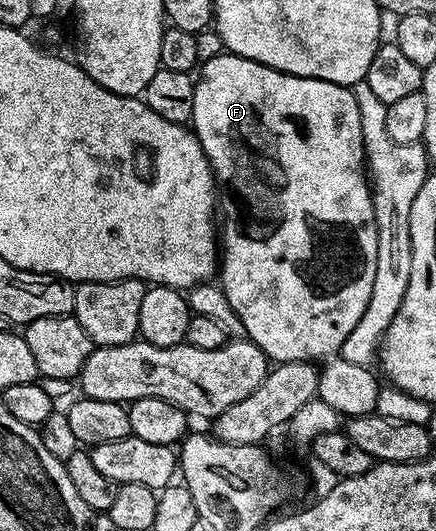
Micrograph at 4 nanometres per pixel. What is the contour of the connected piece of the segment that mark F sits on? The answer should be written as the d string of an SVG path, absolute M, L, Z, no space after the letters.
M226 50L220 51L219 56L209 58L202 61L201 67L195 76L195 89L193 90L193 114L189 121L190 127L193 129L197 139L201 142L201 146L205 150L207 159L211 162L211 172L215 175L216 185L221 186L221 191L217 196L217 212L221 217L221 276L223 272L223 280L221 279L221 287L225 298L229 298L229 306L233 306L233 310L237 314L237 318L241 318L241 326L245 326L247 331L246 339L254 342L259 349L267 355L268 361L275 364L284 364L285 362L320 362L326 356L331 356L340 351L345 342L345 338L349 338L353 326L357 326L357 322L361 322L361 314L365 314L365 306L369 306L369 294L373 294L373 277L377 275L377 218L373 210L373 198L371 197L371 185L369 183L369 173L365 167L365 157L363 155L363 139L361 138L361 114L357 110L357 98L354 91L350 87L334 84L333 82L325 82L317 78L305 78L304 76L294 76L288 72L282 72L276 68L265 66L261 62L253 62L249 58L241 58L237 54Z

